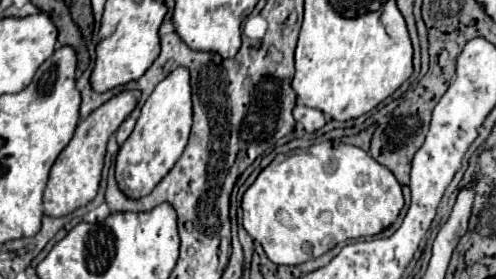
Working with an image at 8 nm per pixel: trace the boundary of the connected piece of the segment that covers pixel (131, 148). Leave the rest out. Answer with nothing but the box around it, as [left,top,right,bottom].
[115,68,193,198]

